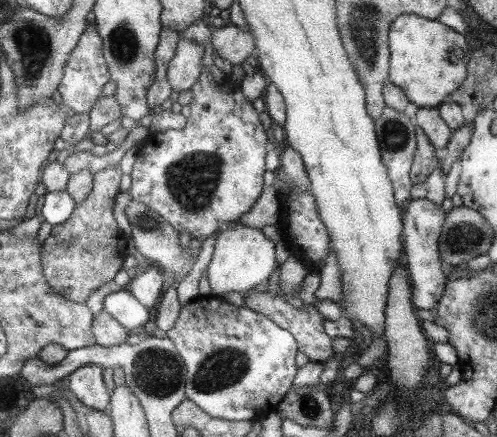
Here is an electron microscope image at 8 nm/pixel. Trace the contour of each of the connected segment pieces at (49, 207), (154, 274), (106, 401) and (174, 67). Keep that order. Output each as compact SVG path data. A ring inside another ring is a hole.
M69 189L48 193L40 205L43 220L54 226L67 223L74 216L77 206L78 201Z
M152 267L144 270L143 273L131 276L127 288L144 307L152 311L160 300L162 286L164 286L163 279L164 273L160 267Z
M96 364L80 368L70 376L69 388L84 405L109 412L113 400L113 390L105 381L105 372L104 368Z
M179 38L175 55L168 63L167 79L176 92L195 86L202 74L204 45L186 38Z

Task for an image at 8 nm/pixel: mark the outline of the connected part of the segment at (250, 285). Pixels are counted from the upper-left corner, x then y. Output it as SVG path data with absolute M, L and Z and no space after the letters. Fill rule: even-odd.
M246 225L223 227L216 239L215 249L207 267L212 296L221 297L225 292L245 293L264 282L274 270L274 242L261 229Z

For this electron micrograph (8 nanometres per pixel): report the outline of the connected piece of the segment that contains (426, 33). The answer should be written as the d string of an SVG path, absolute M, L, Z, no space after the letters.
M403 14L391 25L390 82L401 88L408 100L418 106L416 126L422 129L434 148L444 148L450 140L450 127L442 120L437 107L458 90L466 78L470 46L466 38L436 20L417 14Z

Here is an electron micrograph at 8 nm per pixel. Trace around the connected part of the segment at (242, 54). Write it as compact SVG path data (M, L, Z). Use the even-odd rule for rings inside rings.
M226 24L224 28L214 29L212 34L214 53L234 64L242 64L251 54L255 54L255 37L251 32L240 30Z

